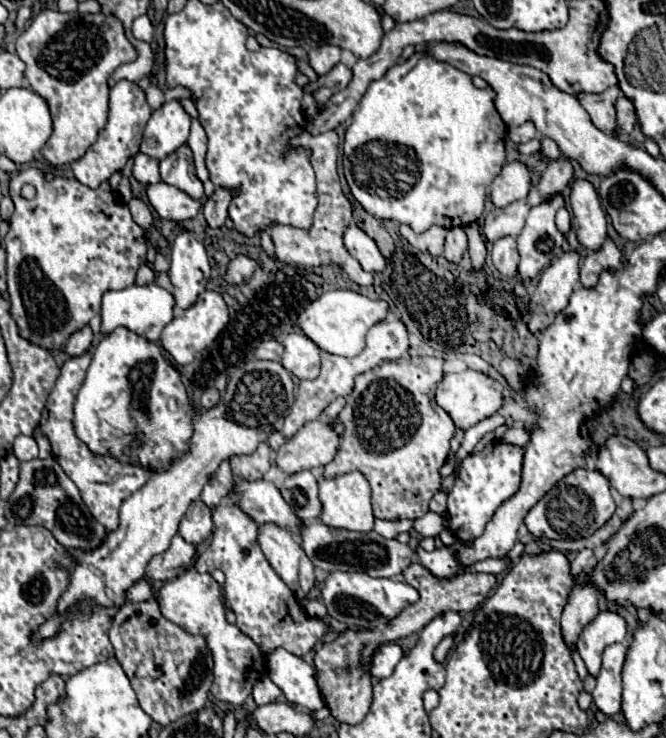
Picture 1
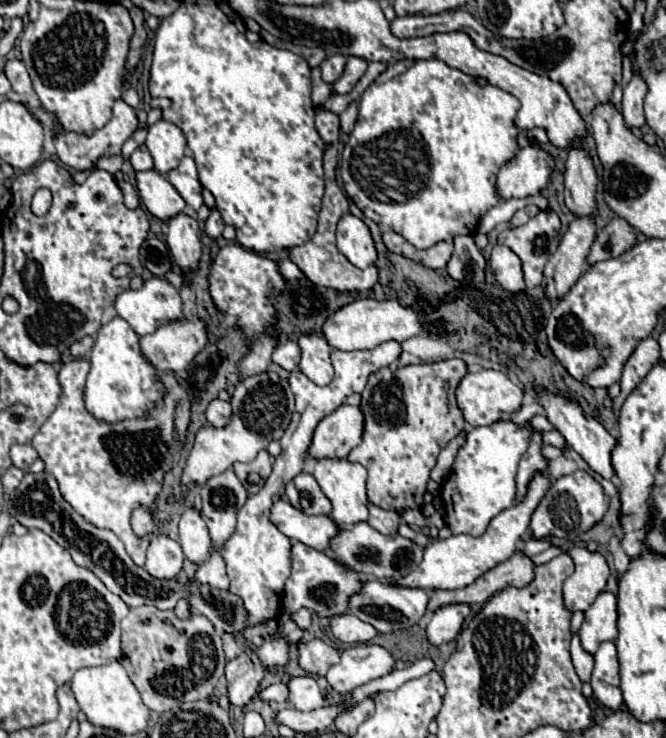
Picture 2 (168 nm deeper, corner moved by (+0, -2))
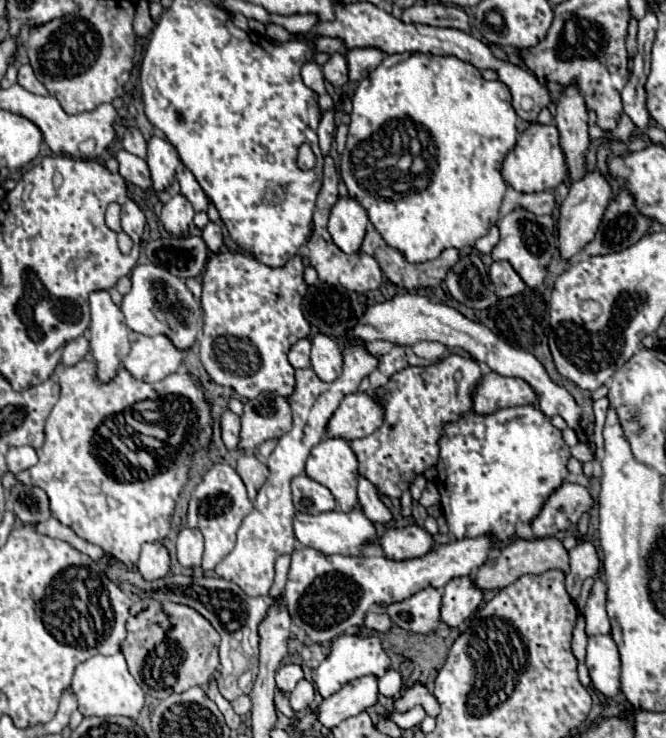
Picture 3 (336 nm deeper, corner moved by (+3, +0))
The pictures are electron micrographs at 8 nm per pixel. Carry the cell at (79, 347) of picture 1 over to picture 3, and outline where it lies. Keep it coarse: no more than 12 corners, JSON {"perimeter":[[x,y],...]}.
{"perimeter":[[85,337],[69,341],[63,349],[61,363],[77,365],[89,353]]}

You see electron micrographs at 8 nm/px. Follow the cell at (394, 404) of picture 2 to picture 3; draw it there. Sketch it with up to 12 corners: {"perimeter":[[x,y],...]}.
{"perimeter":[[449,355],[373,395],[377,433],[349,445],[381,497],[437,463],[445,421],[473,409],[483,373]]}

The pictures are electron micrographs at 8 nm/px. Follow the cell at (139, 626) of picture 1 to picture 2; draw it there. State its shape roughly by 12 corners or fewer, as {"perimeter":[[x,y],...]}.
{"perimeter":[[134,607],[122,667],[150,711],[208,699],[224,675],[204,615]]}

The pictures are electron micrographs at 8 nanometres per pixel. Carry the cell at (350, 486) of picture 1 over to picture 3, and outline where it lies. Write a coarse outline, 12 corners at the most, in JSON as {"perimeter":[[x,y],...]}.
{"perimeter":[[341,437],[311,449],[305,473],[341,511],[357,505],[357,457]]}

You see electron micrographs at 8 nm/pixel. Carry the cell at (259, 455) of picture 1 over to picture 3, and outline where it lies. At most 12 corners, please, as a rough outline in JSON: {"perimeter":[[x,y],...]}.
{"perimeter":[[251,453],[237,459],[249,499],[255,501],[269,469]]}

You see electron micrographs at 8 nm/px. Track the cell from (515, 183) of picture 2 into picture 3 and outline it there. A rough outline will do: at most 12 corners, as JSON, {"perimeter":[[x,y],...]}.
{"perimeter":[[531,123],[503,161],[521,191],[555,189],[569,177],[559,131]]}

